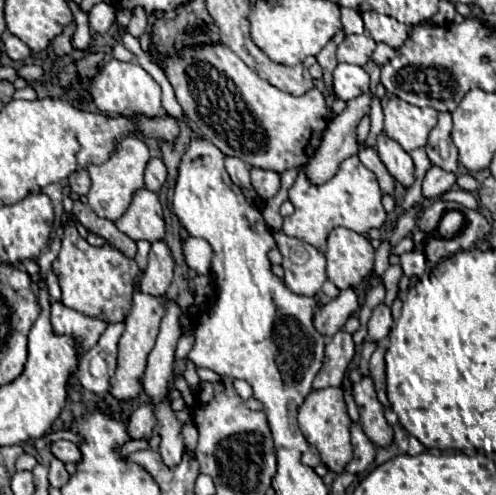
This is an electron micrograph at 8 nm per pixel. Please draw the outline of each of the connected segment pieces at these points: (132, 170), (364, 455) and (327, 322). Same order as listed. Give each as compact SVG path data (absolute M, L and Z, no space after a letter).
M124 136L120 142L116 142L112 156L104 164L90 164L90 192L88 192L88 206L102 218L116 220L124 210L128 208L128 202L132 200L132 194L144 186L144 166L150 160L150 152L144 140L136 136Z
M352 422L350 432L352 432L354 458L352 458L352 462L346 466L346 470L352 472L352 474L360 474L360 472L364 472L364 470L372 464L376 448L374 448L374 444L368 440L368 436L364 434L364 430L362 430L362 426L360 426L358 422Z
M346 288L340 292L338 298L330 300L328 304L320 306L316 310L316 330L320 330L320 334L324 336L334 336L336 332L342 330L342 326L346 324L346 320L360 310L360 300L354 288Z

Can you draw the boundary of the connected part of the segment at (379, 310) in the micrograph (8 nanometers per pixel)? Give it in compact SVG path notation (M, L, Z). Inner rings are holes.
M378 304L372 310L370 322L368 322L368 338L374 340L374 342L384 340L388 336L388 332L390 332L392 324L394 324L394 318L392 318L390 306L388 304Z

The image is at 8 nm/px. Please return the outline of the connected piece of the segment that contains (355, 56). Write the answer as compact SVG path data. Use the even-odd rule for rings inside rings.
M348 34L344 42L338 46L338 62L348 62L356 66L364 66L372 52L376 48L376 42L368 36L358 36L358 34Z

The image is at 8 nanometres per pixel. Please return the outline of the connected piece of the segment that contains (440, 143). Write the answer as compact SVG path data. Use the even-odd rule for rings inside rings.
M444 112L438 116L438 124L430 132L430 138L426 142L426 154L432 166L438 166L446 172L456 172L458 170L458 150L452 144L450 130L452 130L452 118L448 112Z

